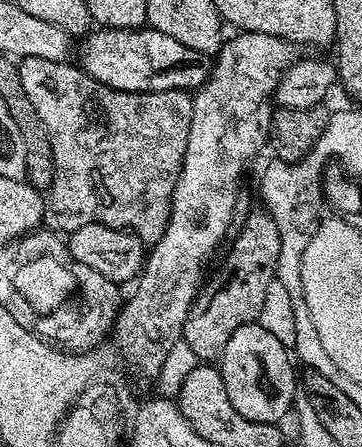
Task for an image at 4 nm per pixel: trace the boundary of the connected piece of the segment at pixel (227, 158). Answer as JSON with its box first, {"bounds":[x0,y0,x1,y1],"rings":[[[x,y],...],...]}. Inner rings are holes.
{"bounds":[114,32,298,377],"rings":[[[241,32],[229,35],[219,52],[216,53],[210,64],[208,80],[201,88],[195,89],[192,96],[192,117],[190,118],[190,134],[186,142],[186,154],[182,162],[182,170],[178,182],[174,186],[174,194],[172,195],[172,209],[170,210],[170,218],[166,230],[162,234],[162,238],[154,245],[151,245],[150,251],[147,253],[144,261],[143,269],[135,281],[136,293],[132,297],[123,301],[120,314],[116,317],[114,325],[114,337],[116,336],[116,348],[120,351],[120,356],[132,368],[137,368],[144,376],[155,377],[162,370],[162,364],[166,360],[166,356],[170,354],[175,343],[182,339],[184,334],[184,323],[188,317],[188,311],[192,308],[192,301],[196,299],[201,291],[202,285],[206,280],[204,274],[204,263],[211,258],[216,252],[216,247],[224,240],[224,235],[228,232],[228,227],[232,224],[232,215],[236,212],[236,199],[240,196],[240,179],[244,176],[244,167],[255,158],[260,152],[260,147],[267,145],[270,140],[272,130],[272,114],[274,111],[274,93],[276,83],[280,80],[280,75],[287,70],[298,59],[297,45],[291,44],[288,40],[278,38],[274,34],[262,34],[261,32]]]}

